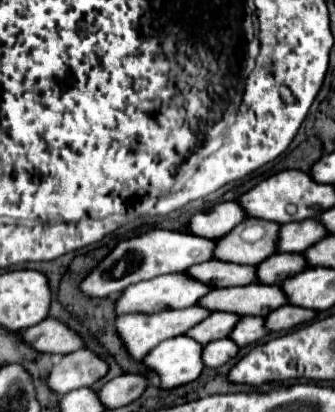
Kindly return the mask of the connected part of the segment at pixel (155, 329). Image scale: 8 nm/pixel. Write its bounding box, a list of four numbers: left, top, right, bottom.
[114,306,212,362]

